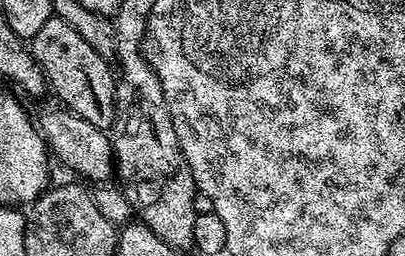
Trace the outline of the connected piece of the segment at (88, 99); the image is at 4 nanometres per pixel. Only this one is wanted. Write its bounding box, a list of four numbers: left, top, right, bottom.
[30,18,116,129]

